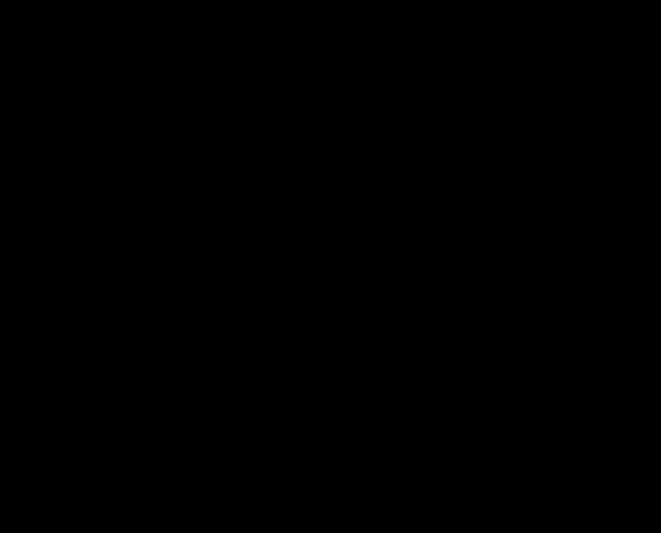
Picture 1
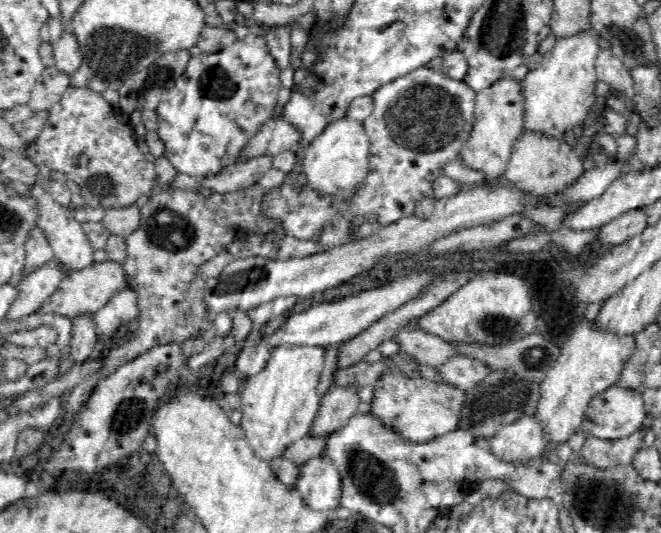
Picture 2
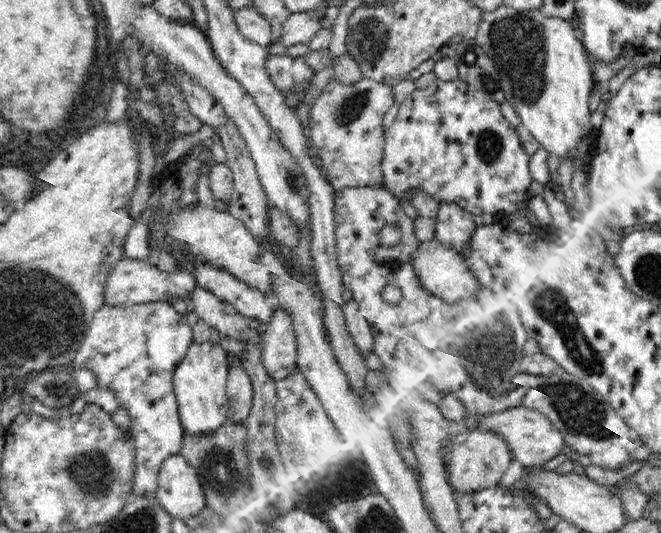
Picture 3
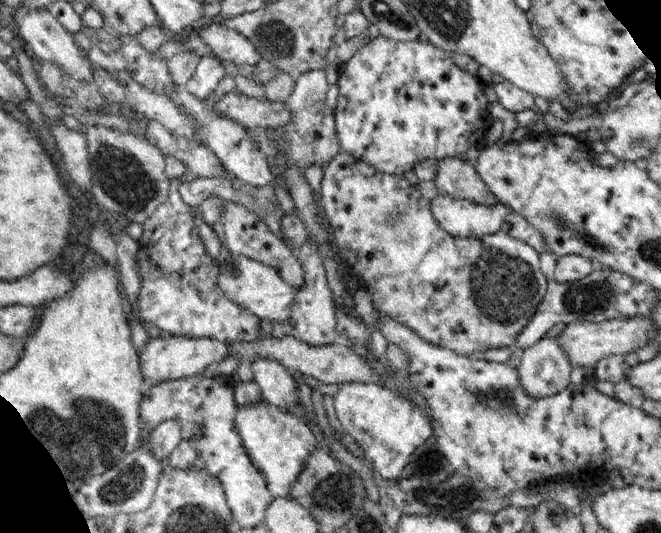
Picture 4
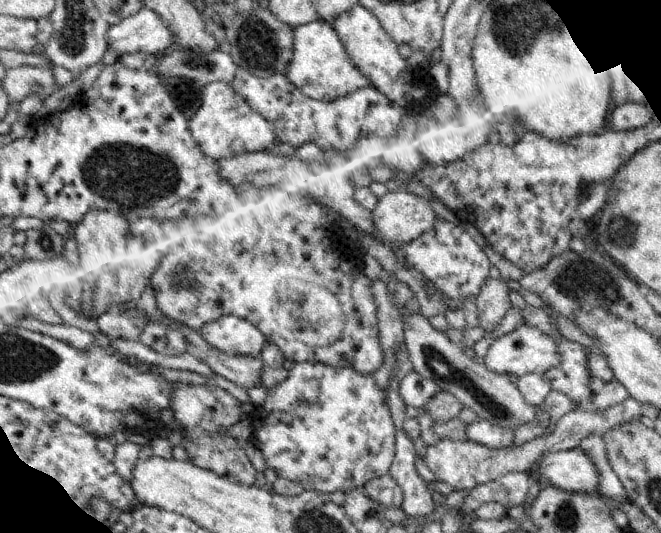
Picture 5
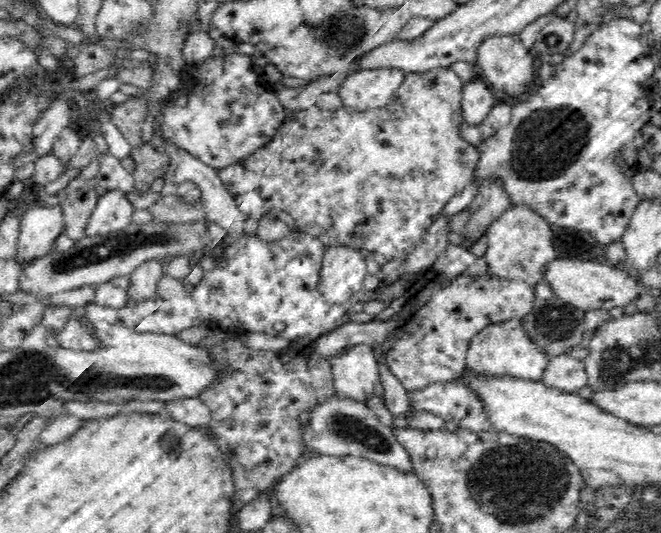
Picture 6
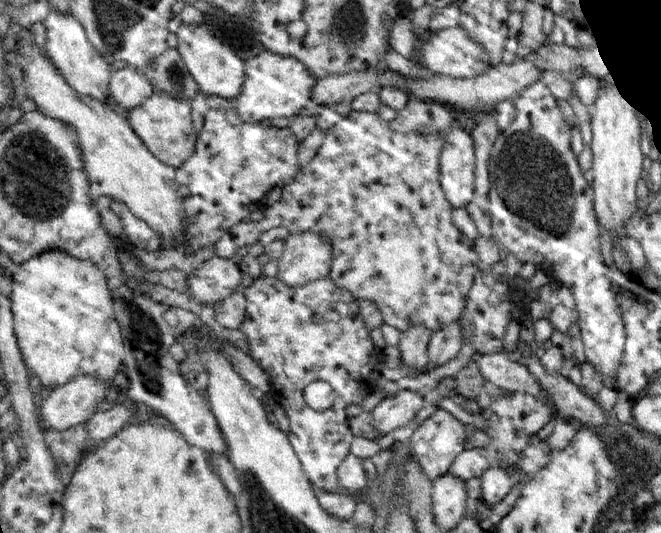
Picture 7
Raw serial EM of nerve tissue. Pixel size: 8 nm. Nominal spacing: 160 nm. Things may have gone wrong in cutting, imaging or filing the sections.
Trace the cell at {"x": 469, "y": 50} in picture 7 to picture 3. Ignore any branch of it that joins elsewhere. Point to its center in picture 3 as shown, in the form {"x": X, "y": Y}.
{"x": 475, "y": 461}

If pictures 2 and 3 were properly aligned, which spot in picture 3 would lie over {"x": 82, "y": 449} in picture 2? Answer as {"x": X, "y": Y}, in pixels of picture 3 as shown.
{"x": 117, "y": 31}

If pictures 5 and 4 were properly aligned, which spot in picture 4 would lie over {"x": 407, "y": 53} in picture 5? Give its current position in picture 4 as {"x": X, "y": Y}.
{"x": 207, "y": 448}

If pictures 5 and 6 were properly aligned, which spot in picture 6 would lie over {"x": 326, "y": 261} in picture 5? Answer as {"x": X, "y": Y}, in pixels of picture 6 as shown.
{"x": 352, "y": 210}

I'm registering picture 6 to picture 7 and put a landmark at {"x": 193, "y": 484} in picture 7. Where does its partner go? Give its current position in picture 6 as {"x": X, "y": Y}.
{"x": 176, "y": 438}

